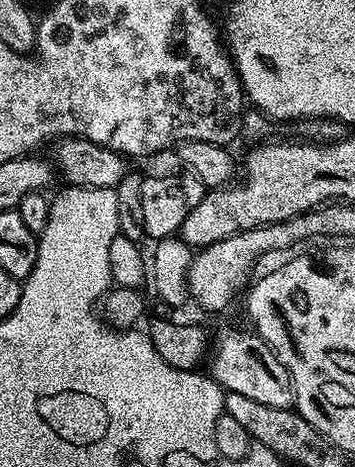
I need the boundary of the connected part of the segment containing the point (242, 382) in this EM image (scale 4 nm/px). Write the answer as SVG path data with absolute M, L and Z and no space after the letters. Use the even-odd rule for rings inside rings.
M223 330L216 338L214 335L209 350L209 377L224 392L238 392L241 396L249 396L249 400L269 404L269 408L290 407L294 403L295 393L291 391L291 377L285 364L281 364L281 360L270 350L261 348L258 334L247 330Z

